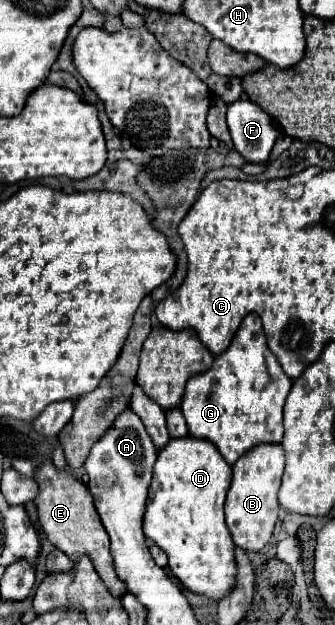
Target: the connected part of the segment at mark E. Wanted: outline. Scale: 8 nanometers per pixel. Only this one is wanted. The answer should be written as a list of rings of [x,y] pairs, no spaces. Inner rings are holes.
[[[44,460],[36,468],[34,480],[38,484],[38,494],[36,494],[36,502],[34,504],[36,504],[36,510],[38,510],[40,526],[44,528],[48,540],[56,548],[64,550],[72,562],[78,560],[80,556],[88,554],[92,558],[92,562],[96,566],[96,572],[100,574],[102,582],[110,588],[112,596],[114,598],[122,598],[126,594],[126,584],[120,582],[120,578],[114,572],[108,532],[104,532],[104,526],[100,524],[100,516],[96,512],[92,494],[88,492],[84,482],[80,482],[72,472],[56,470],[52,460]]]

